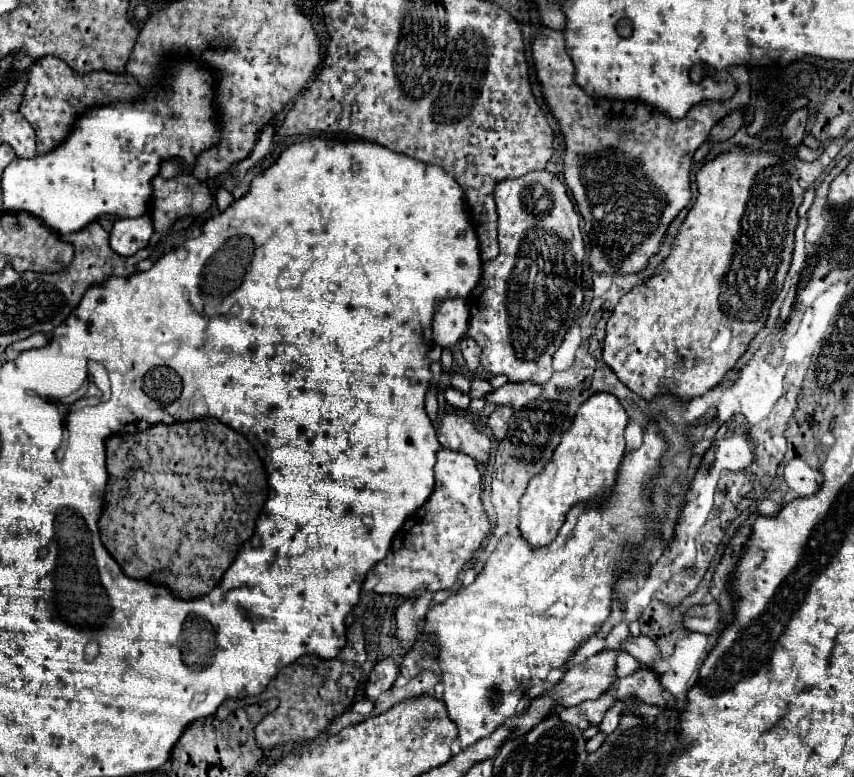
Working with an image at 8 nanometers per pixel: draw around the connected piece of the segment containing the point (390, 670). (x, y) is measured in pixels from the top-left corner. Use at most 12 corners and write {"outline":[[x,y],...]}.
{"outline":[[392,658],[378,662],[365,685],[370,702],[392,688],[400,668]]}

